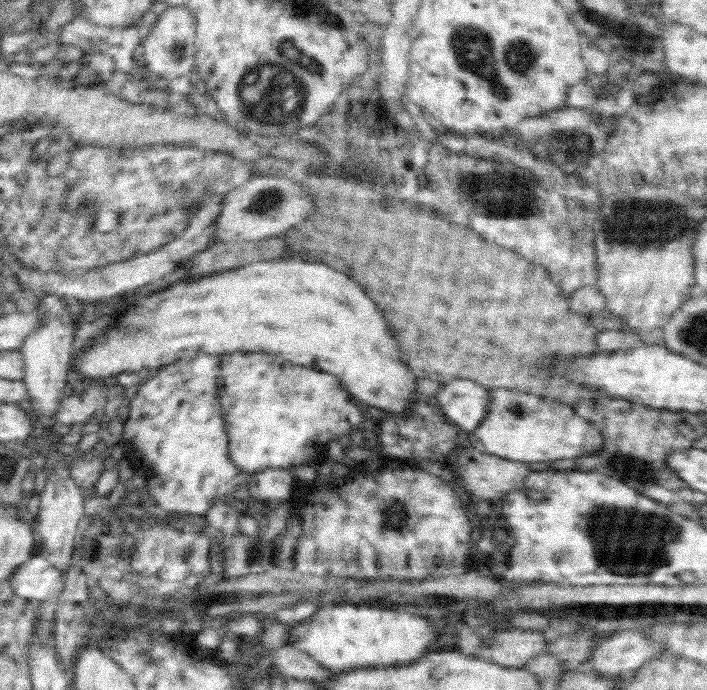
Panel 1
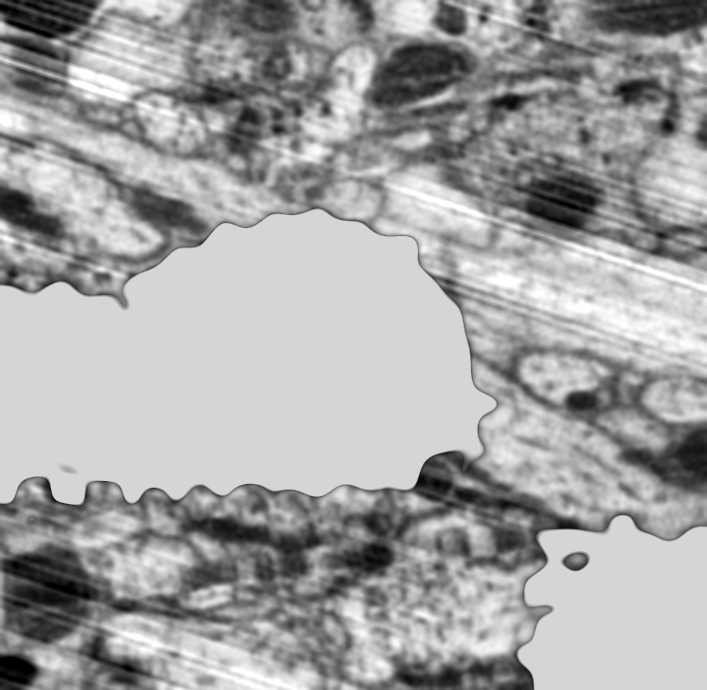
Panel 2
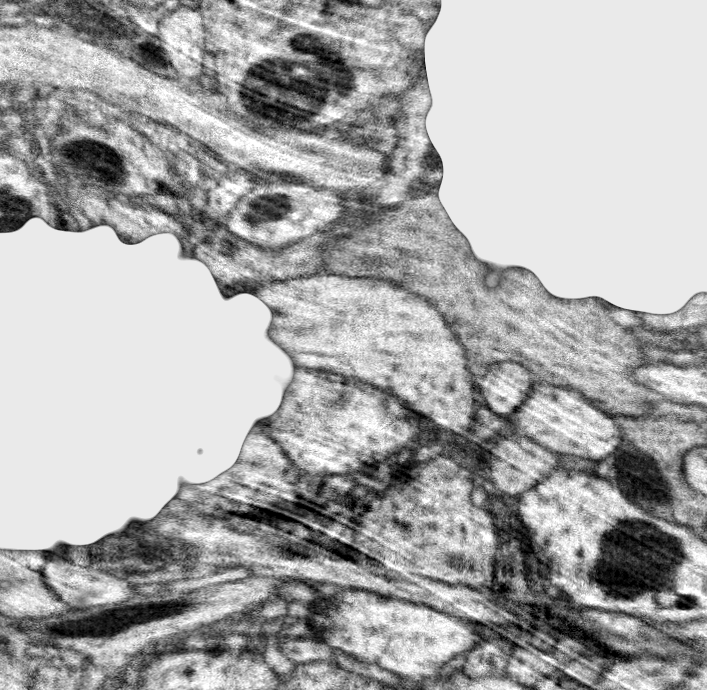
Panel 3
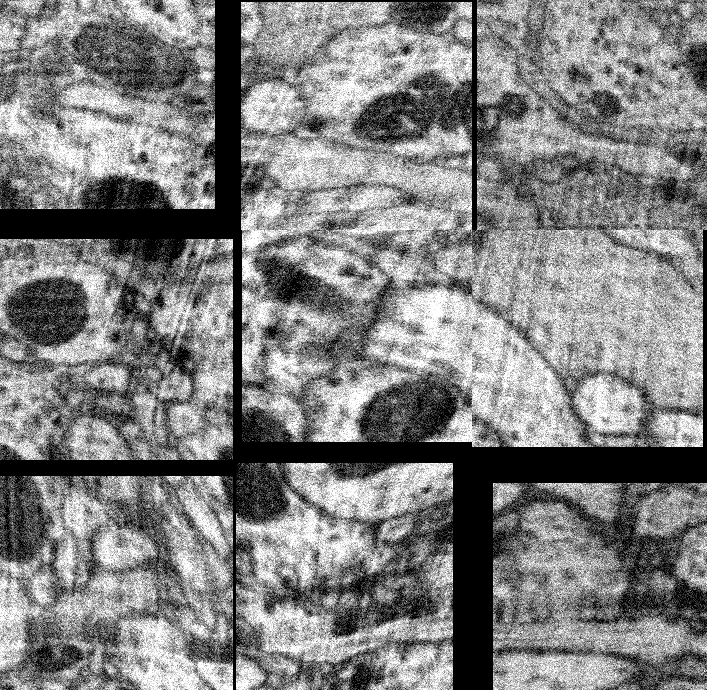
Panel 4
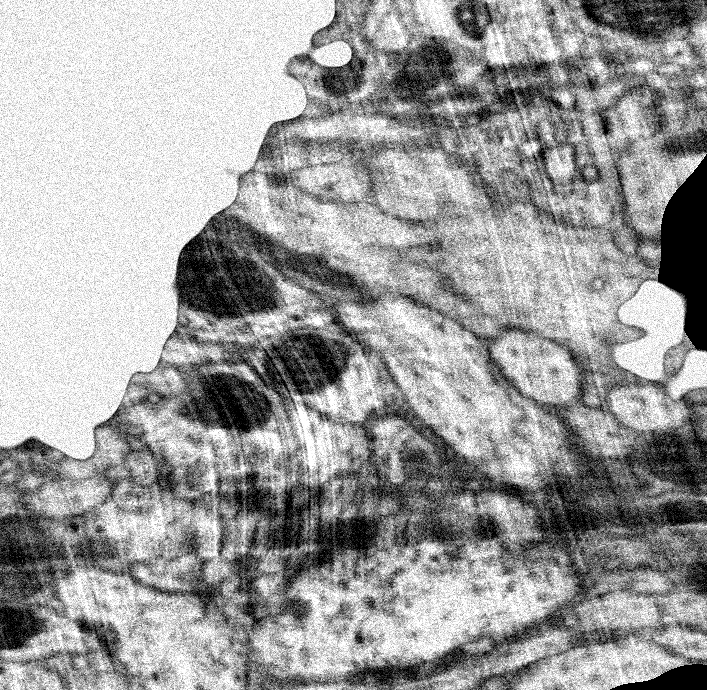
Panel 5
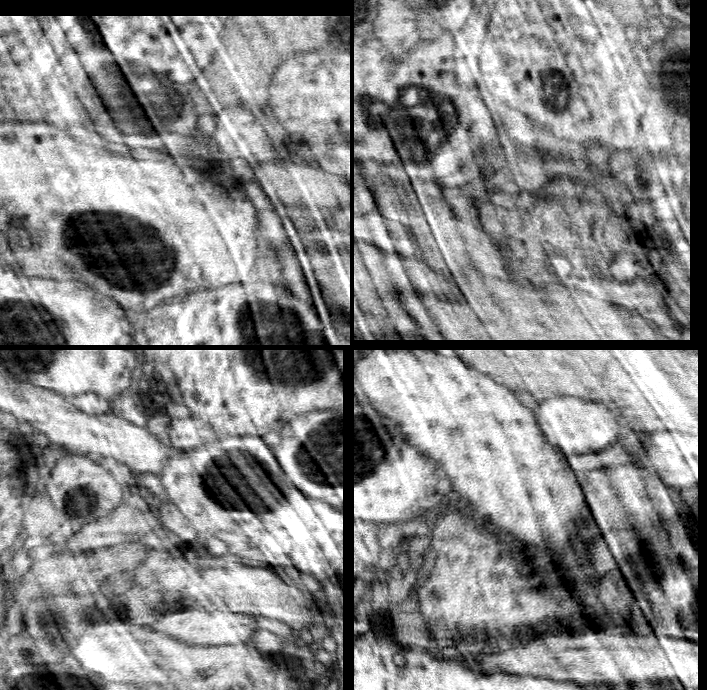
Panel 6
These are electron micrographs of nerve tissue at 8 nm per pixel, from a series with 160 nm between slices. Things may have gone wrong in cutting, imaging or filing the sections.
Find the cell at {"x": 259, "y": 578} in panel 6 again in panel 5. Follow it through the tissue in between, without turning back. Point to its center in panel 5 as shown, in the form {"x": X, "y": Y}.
{"x": 147, "y": 520}

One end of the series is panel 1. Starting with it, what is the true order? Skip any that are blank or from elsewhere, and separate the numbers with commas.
1, 3, 4, 6, 5, 2

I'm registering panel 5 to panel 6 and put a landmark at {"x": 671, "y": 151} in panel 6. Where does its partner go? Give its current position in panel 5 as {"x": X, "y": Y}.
{"x": 592, "y": 59}

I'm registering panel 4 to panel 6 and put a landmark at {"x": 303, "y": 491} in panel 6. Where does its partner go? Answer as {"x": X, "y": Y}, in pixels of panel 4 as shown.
{"x": 327, "y": 490}

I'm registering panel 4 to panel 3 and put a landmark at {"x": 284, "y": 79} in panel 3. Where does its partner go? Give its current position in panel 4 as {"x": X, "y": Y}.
{"x": 391, "y": 115}

